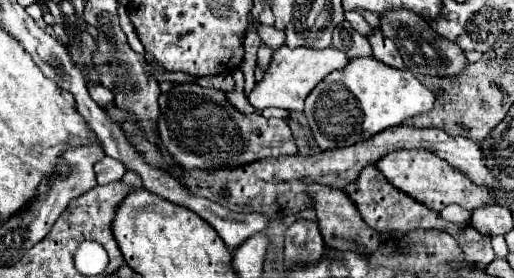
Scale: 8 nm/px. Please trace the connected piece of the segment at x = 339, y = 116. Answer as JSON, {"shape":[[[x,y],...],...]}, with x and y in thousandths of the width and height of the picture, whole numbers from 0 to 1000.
{"shape":[[[728,205],[685,212],[669,248],[642,263],[595,349],[591,406],[623,543],[677,529],[747,464],[774,457],[794,421],[833,406],[844,335],[825,313],[794,248],[767,248]]]}

